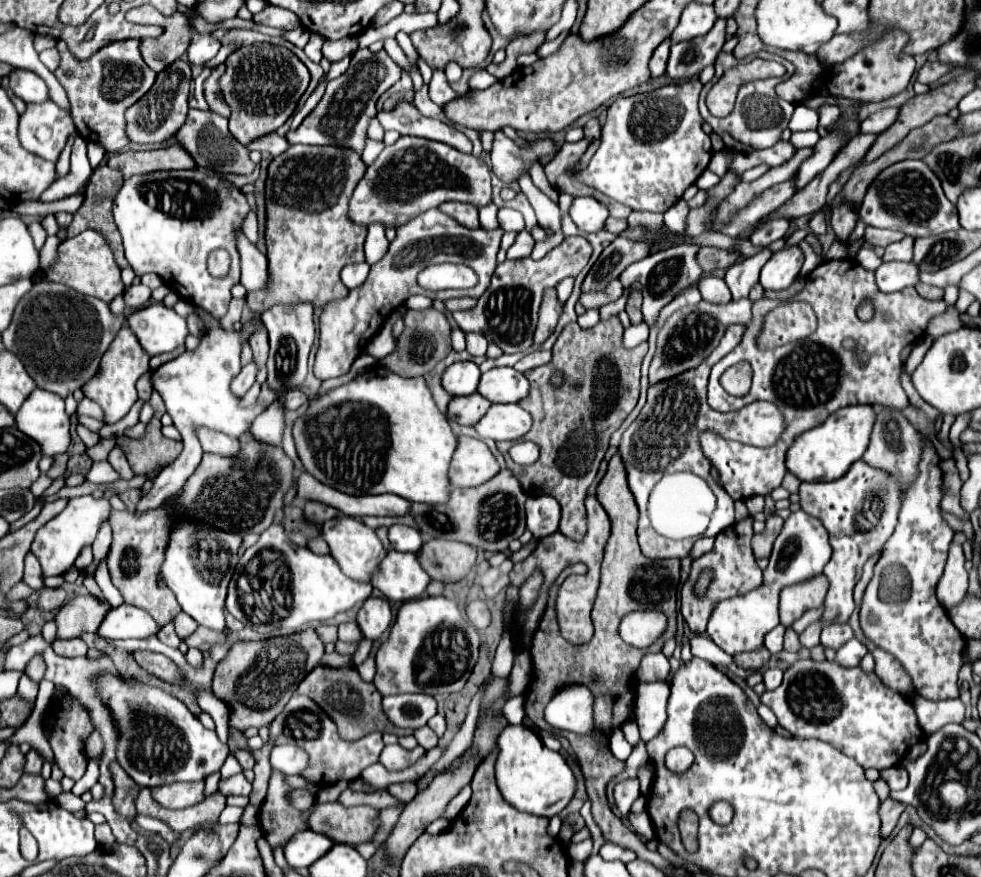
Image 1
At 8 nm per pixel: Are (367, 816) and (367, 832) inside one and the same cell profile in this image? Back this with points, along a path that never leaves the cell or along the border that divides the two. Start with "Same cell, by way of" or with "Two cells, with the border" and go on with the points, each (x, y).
Same cell, by way of (369, 824)

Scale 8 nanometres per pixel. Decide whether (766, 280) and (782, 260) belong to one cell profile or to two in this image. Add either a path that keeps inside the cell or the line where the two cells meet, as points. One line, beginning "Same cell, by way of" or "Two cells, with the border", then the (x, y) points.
Same cell, by way of (778, 272)

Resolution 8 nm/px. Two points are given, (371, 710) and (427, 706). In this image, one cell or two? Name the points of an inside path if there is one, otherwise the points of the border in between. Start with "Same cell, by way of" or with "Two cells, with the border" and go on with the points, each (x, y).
Two cells, with the border (382, 697), (383, 713), (387, 716), (387, 719), (397, 727), (414, 730)

